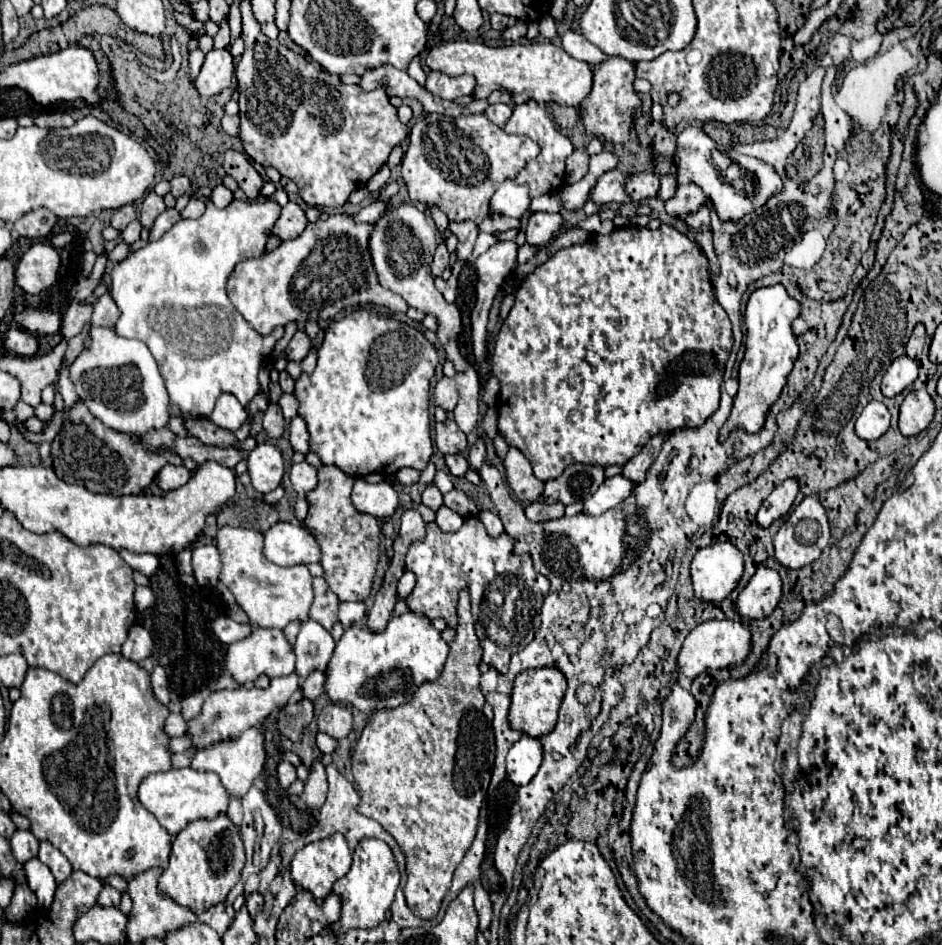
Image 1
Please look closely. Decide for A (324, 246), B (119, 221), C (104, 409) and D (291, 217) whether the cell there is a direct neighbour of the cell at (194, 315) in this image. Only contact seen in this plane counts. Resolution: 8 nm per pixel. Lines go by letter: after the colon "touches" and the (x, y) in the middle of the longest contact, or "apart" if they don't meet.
A: touches (235, 306)
B: apart
C: touches (153, 357)
D: touches (276, 219)

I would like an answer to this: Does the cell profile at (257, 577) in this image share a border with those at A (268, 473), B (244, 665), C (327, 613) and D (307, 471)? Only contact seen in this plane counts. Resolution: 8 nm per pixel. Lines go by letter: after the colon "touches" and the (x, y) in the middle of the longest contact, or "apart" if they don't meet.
A: apart
B: touches (268, 629)
C: touches (313, 597)
D: apart

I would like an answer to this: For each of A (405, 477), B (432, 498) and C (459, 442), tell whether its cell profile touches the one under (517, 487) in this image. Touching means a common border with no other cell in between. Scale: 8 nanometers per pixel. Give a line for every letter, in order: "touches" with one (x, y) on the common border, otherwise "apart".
A: apart
B: apart
C: apart

